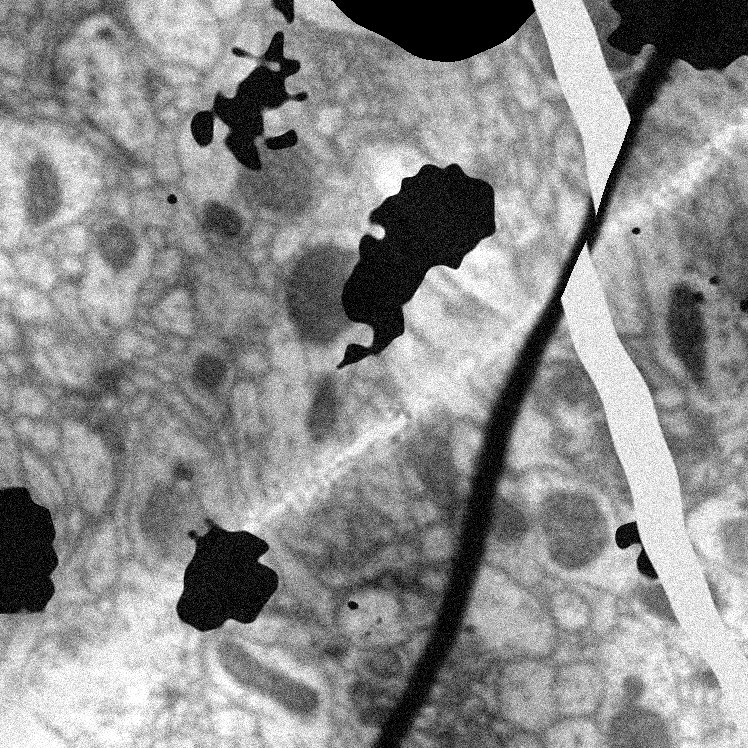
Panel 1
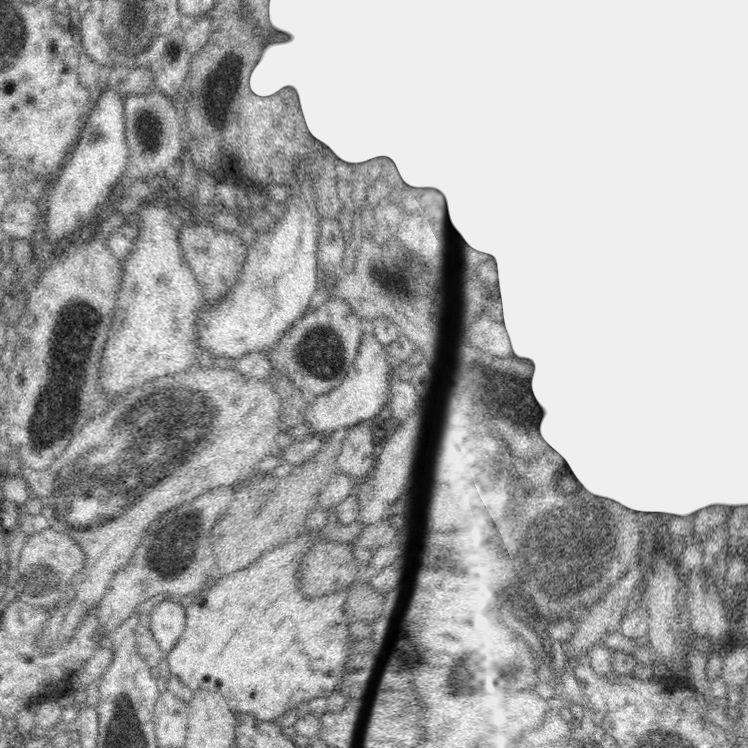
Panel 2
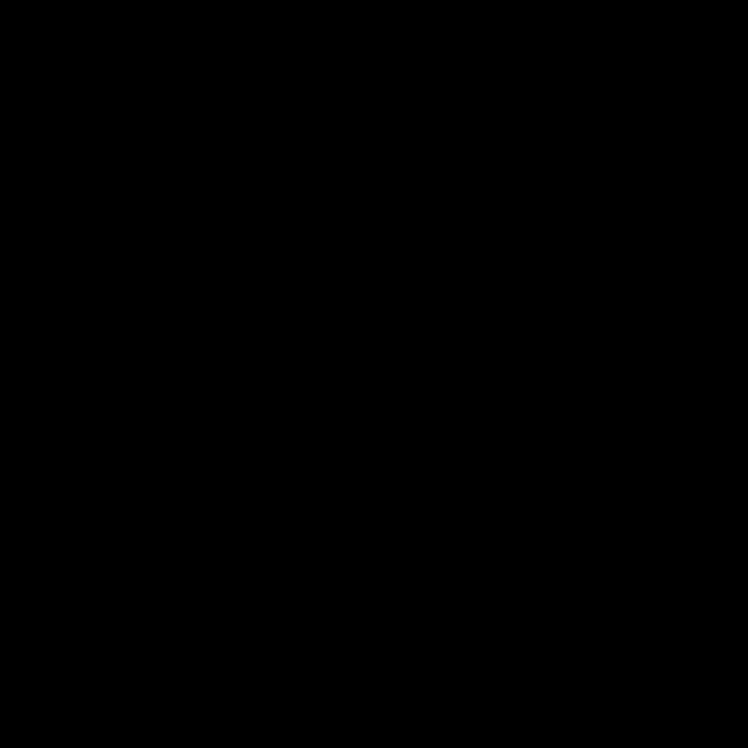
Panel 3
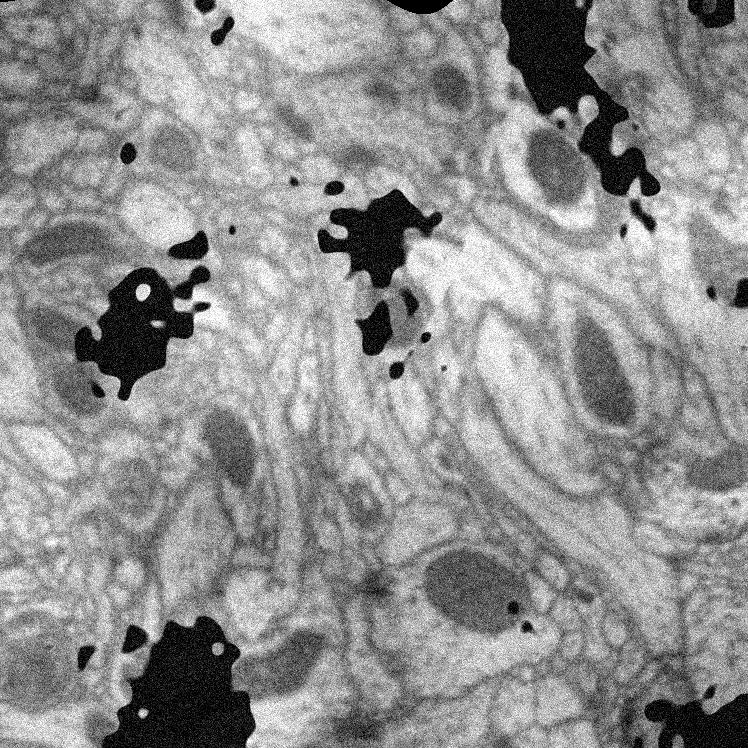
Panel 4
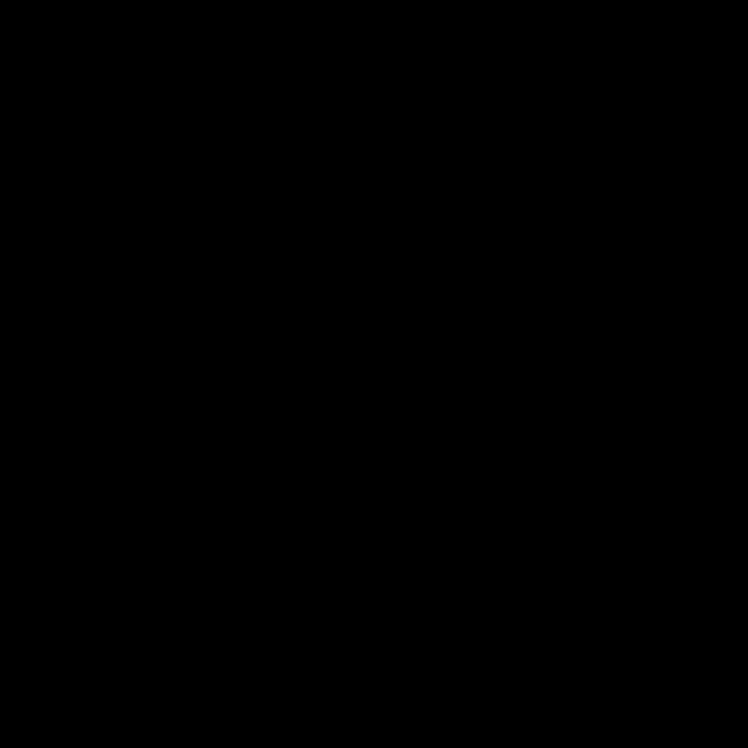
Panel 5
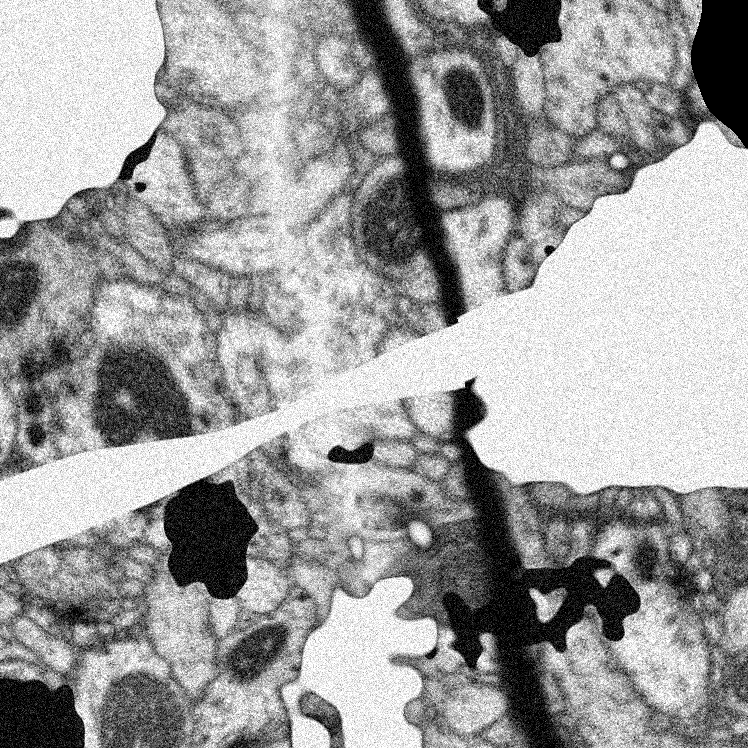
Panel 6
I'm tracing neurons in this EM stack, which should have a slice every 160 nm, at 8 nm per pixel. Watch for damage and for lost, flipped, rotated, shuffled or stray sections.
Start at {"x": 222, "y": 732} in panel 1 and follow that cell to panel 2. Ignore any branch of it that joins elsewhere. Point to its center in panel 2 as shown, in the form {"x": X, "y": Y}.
{"x": 521, "y": 712}

